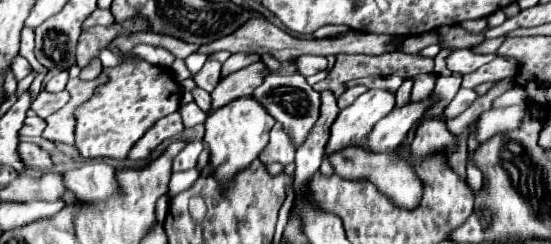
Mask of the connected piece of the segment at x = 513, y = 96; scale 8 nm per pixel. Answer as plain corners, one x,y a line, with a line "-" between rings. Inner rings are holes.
515,85
502,94
499,99
496,99
493,103
493,107
507,107
521,103
527,103
527,94
523,88

